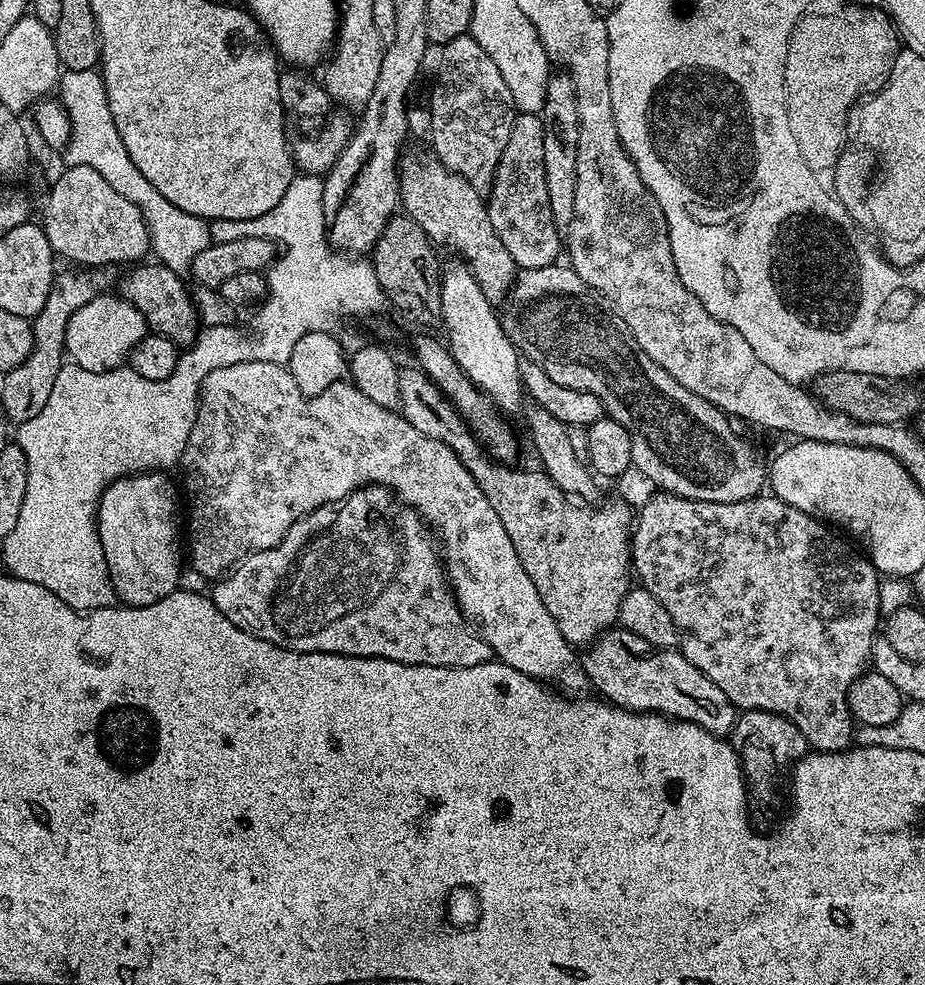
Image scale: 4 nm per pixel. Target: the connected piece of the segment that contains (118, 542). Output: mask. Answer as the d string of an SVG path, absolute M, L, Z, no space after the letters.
M153 470L115 480L96 506L96 529L117 597L133 608L150 606L177 591L182 560L182 524L176 521L176 492L167 475Z

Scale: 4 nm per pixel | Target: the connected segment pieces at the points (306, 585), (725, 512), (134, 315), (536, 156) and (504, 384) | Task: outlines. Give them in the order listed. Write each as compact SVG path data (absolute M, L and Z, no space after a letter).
M369 484L358 491L350 493L335 506L325 506L304 516L270 550L252 552L244 557L231 572L217 579L210 591L210 599L234 626L246 630L251 636L262 638L271 644L289 648L295 652L329 652L343 656L373 656L386 658L403 664L421 664L422 666L438 666L439 668L469 668L479 664L489 663L493 659L492 647L487 644L473 629L464 616L464 611L458 606L456 597L452 594L450 581L445 573L441 553L437 541L430 531L423 516L414 508L395 499L388 500L389 489L378 484Z
M657 491L644 505L634 520L631 533L631 567L640 575L639 583L666 608L680 635L678 651L687 658L738 710L766 710L794 722L806 738L809 749L817 752L843 752L854 740L854 721L848 709L848 690L869 667L872 641L882 624L880 585L882 577L867 555L855 552L843 535L837 534L822 520L782 502L771 494L761 494L742 502L706 502L687 500L673 492Z
M101 294L70 314L66 322L64 351L71 363L82 366L82 370L105 372L121 367L131 357L136 343L149 332L143 314L129 300L119 294Z
M521 112L510 126L510 139L498 162L492 187L486 196L494 234L510 250L517 269L541 268L557 263L562 256L562 232L551 218L546 192L545 139L543 122L534 112Z
M463 262L455 263L450 265L449 268L447 265L443 269L440 281L440 301L442 302L440 318L442 329L444 328L445 334L448 335L446 347L451 352L454 362L458 362L458 366L470 378L470 382L474 382L477 388L492 401L501 413L516 412L520 408L520 403L522 403L522 408L526 400L524 383L520 380L520 361L522 357L510 342L508 335L502 330L497 309L486 298L486 294L482 294L482 286L478 284L478 278L474 278L474 274L469 270L467 264Z

